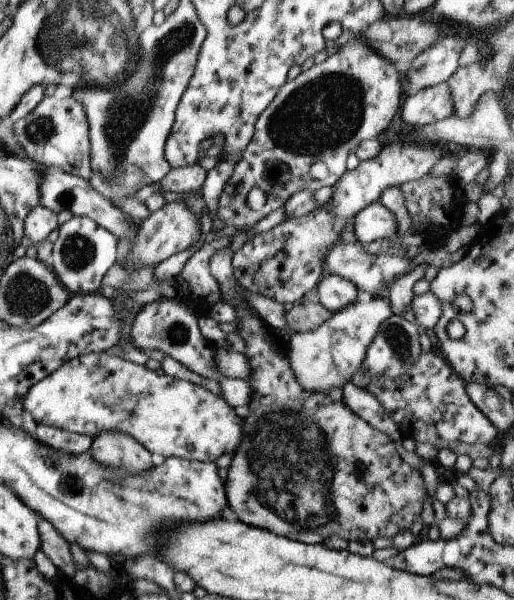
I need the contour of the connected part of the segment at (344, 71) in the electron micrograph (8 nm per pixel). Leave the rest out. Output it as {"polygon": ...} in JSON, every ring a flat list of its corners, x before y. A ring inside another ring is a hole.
{"polygon":[[360,35,343,46,337,46,337,51,329,53,323,62,301,71,295,79,282,85,272,103,260,115,250,143,220,194,215,209,217,217,223,225,244,230,254,227,272,211,285,207,295,193,305,190,314,193,322,187,333,187,347,171,346,158,350,151,354,151,362,140,382,139,384,131,398,113,402,93,398,68],[252,187,260,187,266,194,266,203,258,211,248,206,248,192]]}

